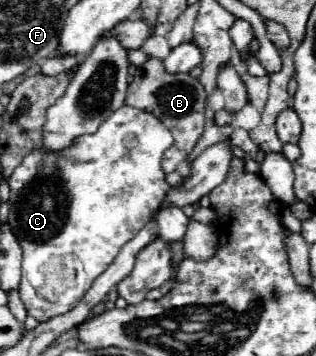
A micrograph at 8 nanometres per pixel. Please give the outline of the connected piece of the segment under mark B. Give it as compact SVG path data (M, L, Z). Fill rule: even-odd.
M149 57L143 65L137 67L135 79L127 89L125 105L153 113L157 119L161 119L169 127L169 131L173 131L175 143L163 153L163 161L161 161L161 169L165 173L179 169L179 165L187 161L189 153L199 141L203 133L203 123L205 123L205 99L207 99L207 93L199 83L199 79L195 79L189 73L167 73L161 59Z

